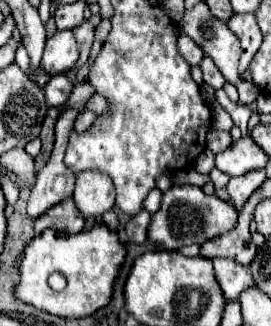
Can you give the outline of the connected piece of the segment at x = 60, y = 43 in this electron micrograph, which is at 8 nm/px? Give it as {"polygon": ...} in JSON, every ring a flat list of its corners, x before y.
{"polygon":[[56,32,54,36,50,36,46,40,46,48,44,48,44,56,40,62,42,70,32,70,28,76,30,80,36,80,38,72,44,74,64,74,68,72,78,60,78,46,74,40,72,32]]}

